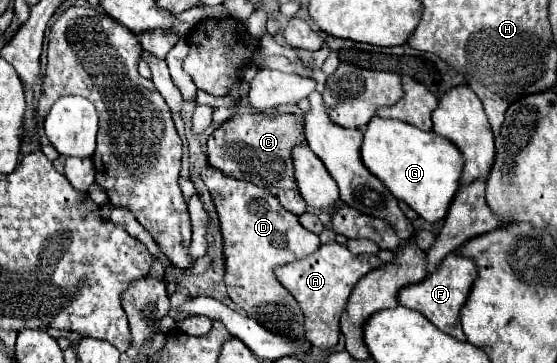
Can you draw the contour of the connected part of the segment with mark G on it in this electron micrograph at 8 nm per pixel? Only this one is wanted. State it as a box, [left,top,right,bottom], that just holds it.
[362,117,464,223]

